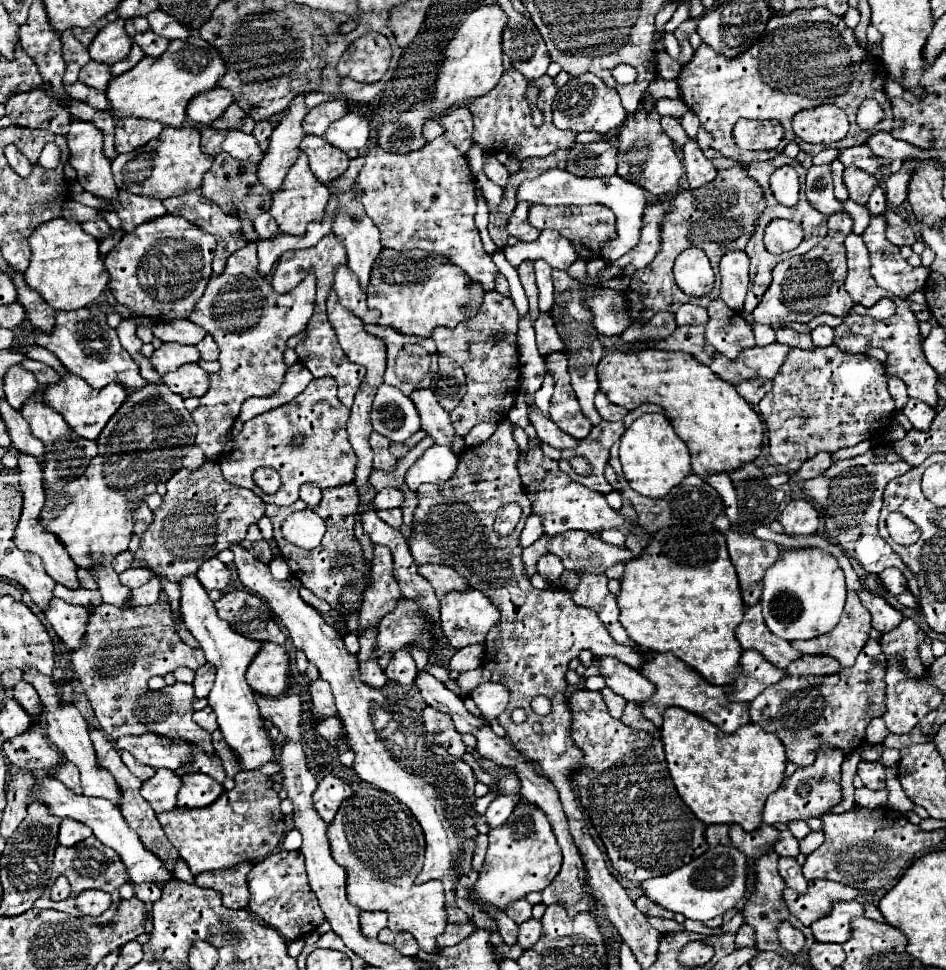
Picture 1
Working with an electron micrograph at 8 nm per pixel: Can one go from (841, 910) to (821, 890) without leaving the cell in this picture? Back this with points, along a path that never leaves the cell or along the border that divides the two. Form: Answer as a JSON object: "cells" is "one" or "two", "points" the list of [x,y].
{"cells":"two","points":[[810,926],[819,918],[828,915],[835,900],[856,900]]}

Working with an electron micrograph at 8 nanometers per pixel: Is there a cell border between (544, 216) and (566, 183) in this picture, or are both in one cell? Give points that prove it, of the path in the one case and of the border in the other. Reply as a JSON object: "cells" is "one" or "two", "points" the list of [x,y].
{"cells":"two","points":[[531,204],[540,204],[547,206]]}

